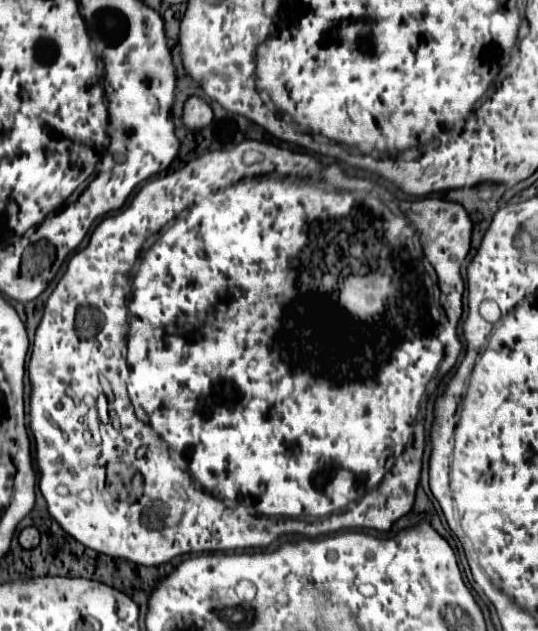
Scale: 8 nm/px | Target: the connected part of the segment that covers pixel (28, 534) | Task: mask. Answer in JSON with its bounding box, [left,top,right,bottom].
[19,526,39,548]

